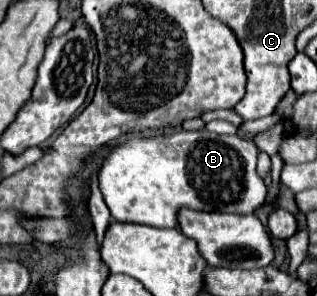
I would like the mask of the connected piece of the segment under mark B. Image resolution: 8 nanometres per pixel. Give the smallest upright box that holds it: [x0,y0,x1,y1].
[99,130,267,228]

